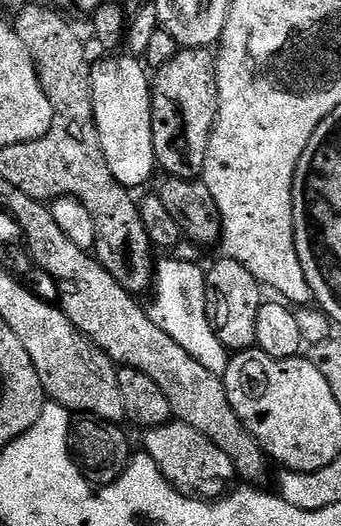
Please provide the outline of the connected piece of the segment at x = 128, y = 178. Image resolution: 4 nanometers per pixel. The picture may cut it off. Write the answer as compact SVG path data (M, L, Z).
M106 58L103 62L95 61L90 67L90 83L92 84L92 100L94 101L94 123L98 129L98 139L102 145L101 161L110 172L110 177L123 188L131 188L130 186L142 186L156 171L156 159L154 156L154 111L152 109L152 78L146 70L134 58Z

